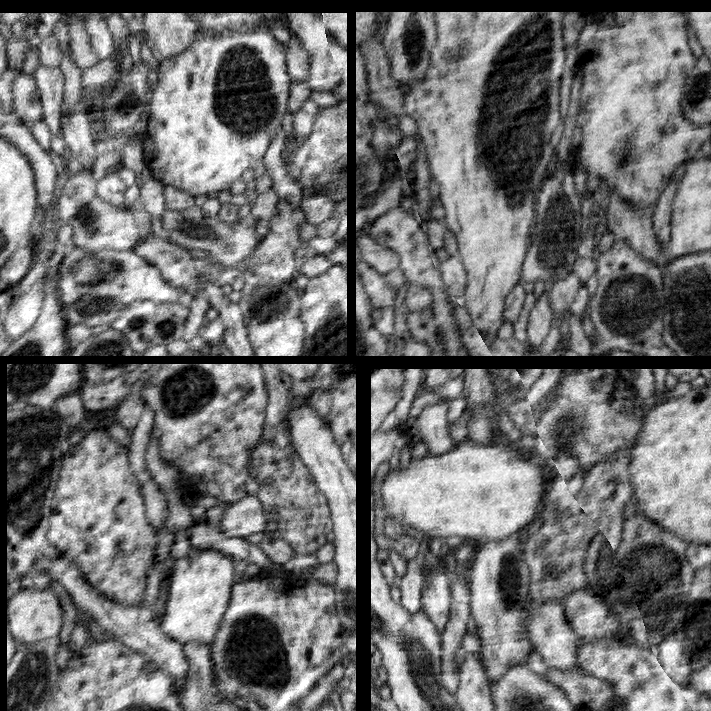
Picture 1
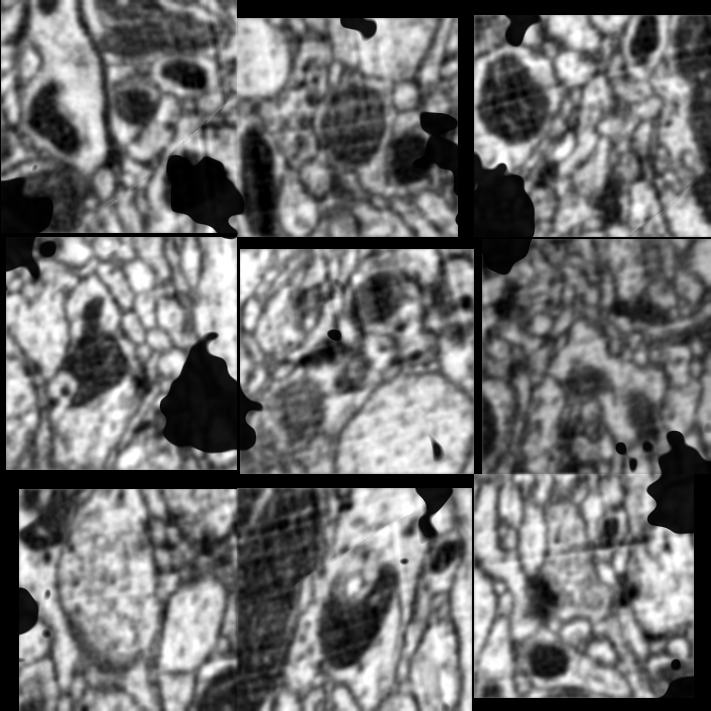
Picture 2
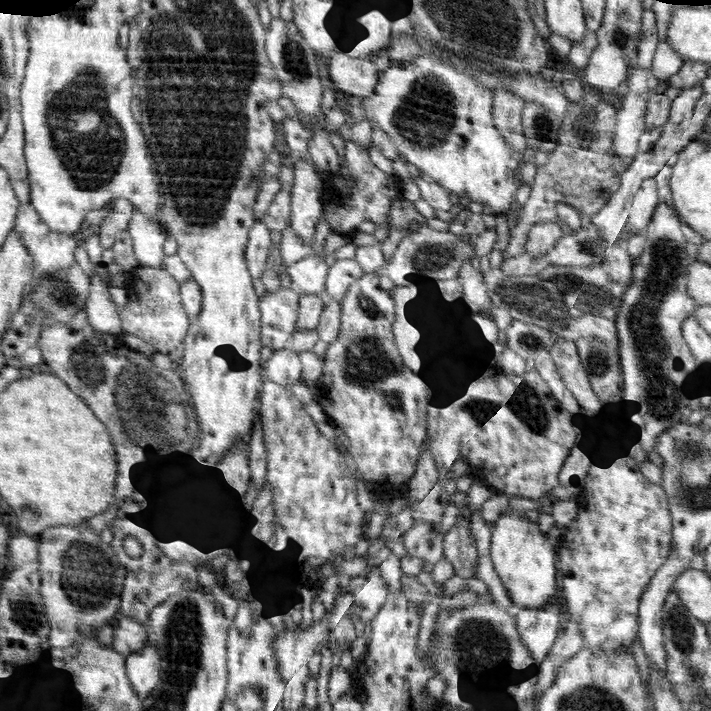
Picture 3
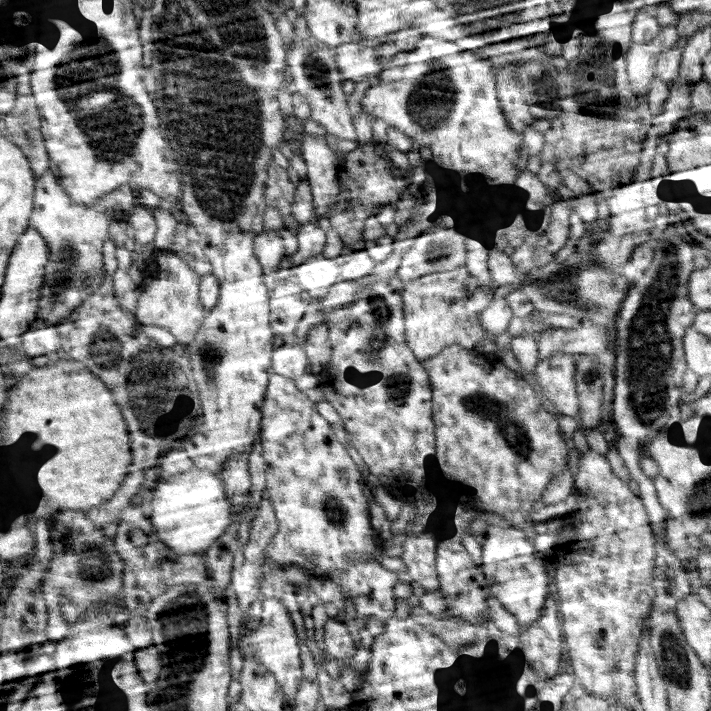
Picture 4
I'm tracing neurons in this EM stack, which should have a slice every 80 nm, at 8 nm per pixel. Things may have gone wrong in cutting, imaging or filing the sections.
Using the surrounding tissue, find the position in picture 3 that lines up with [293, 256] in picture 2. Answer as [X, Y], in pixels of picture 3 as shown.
[149, 238]

